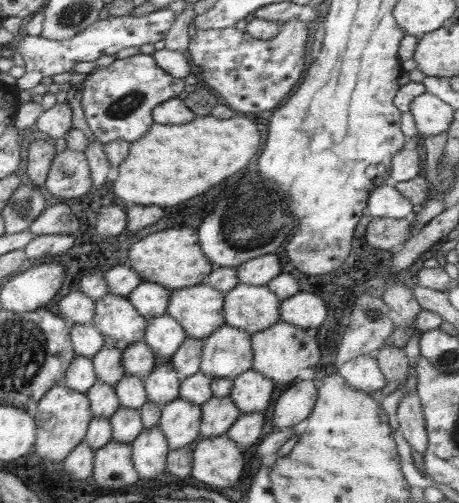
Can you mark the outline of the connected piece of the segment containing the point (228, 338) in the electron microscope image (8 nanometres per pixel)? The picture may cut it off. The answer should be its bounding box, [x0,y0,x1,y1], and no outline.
[199,325,252,380]

